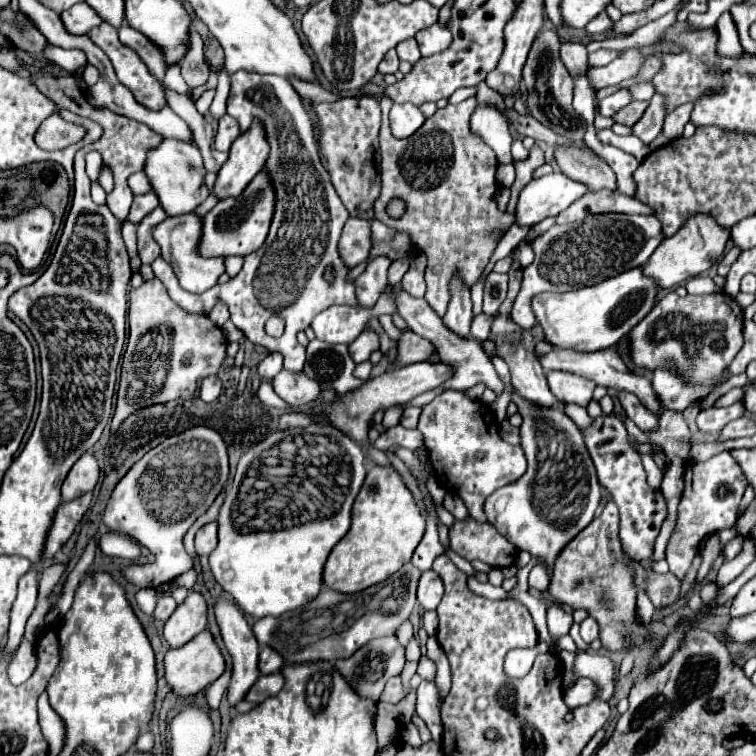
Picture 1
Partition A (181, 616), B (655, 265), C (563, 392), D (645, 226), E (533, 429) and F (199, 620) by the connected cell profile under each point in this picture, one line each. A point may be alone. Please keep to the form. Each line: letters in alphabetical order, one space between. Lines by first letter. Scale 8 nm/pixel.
A F
B
C
D
E

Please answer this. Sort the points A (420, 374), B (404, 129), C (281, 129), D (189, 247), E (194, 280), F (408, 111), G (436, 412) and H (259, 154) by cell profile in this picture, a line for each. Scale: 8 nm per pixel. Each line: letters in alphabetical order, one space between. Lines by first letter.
A
B F
C
D E
G
H

